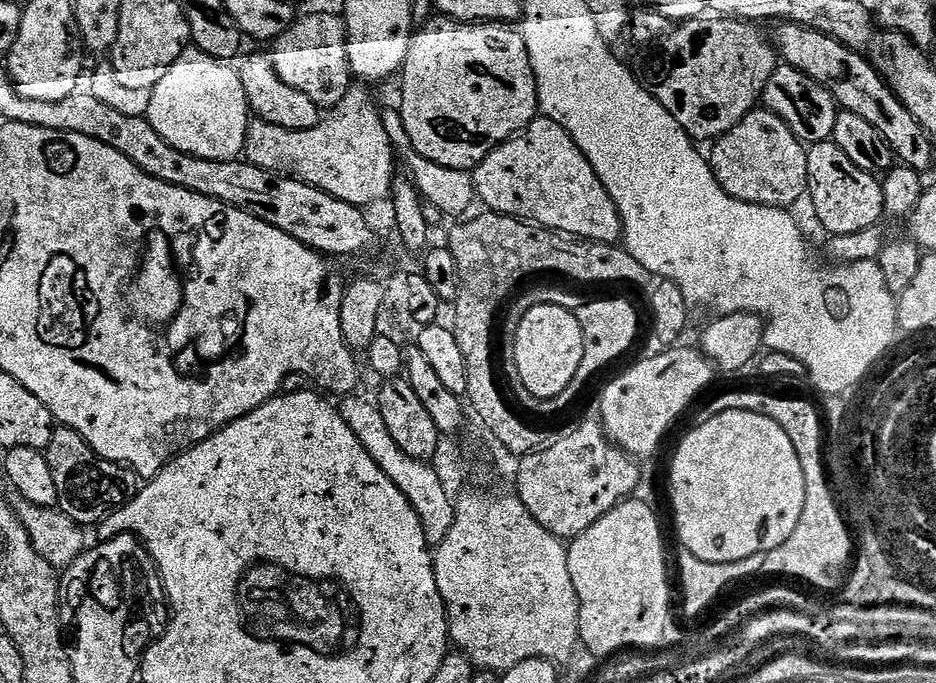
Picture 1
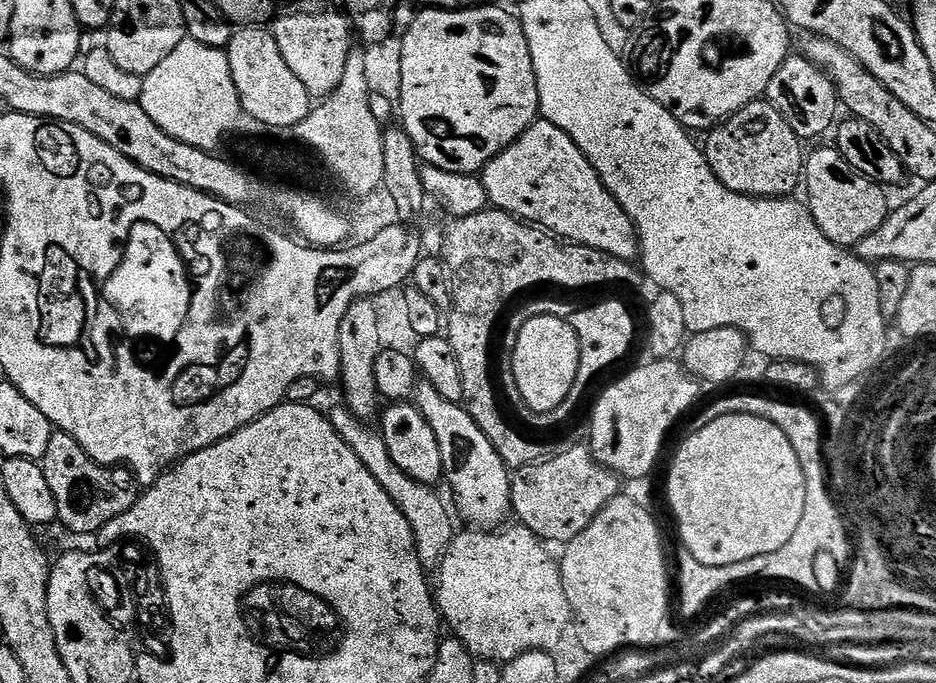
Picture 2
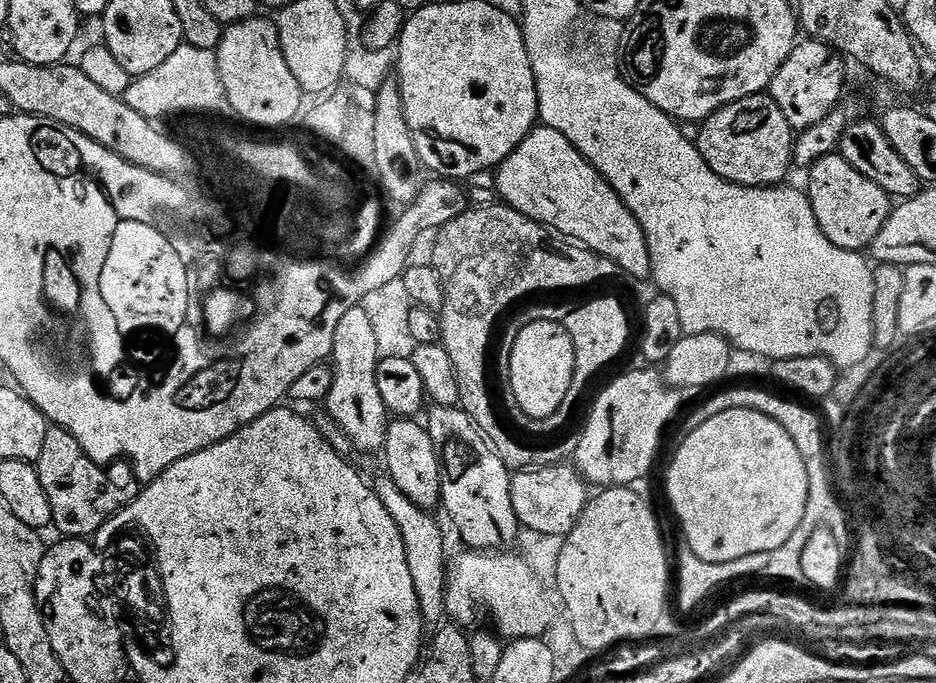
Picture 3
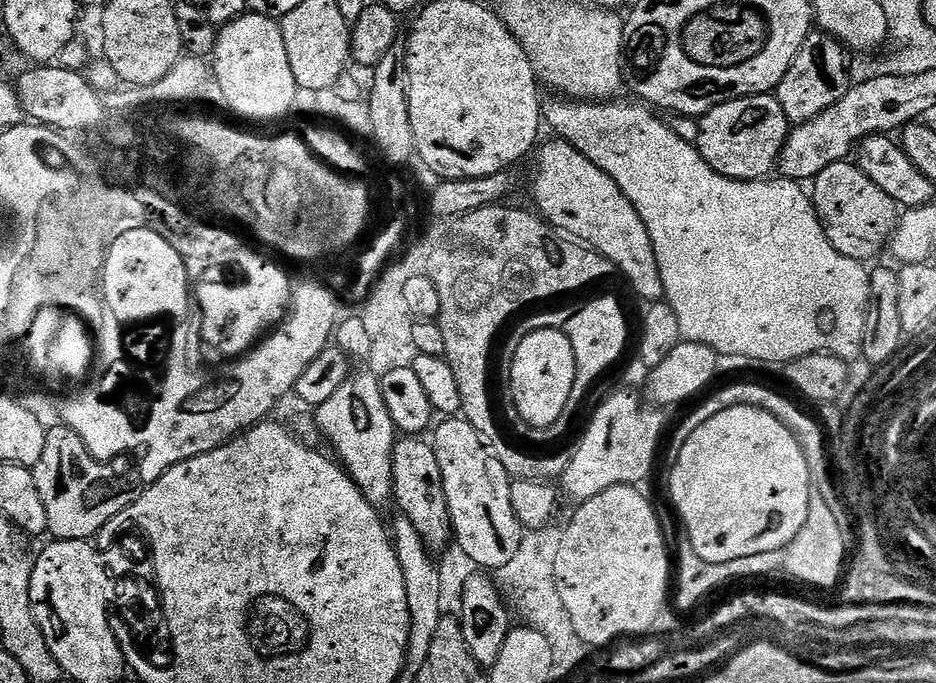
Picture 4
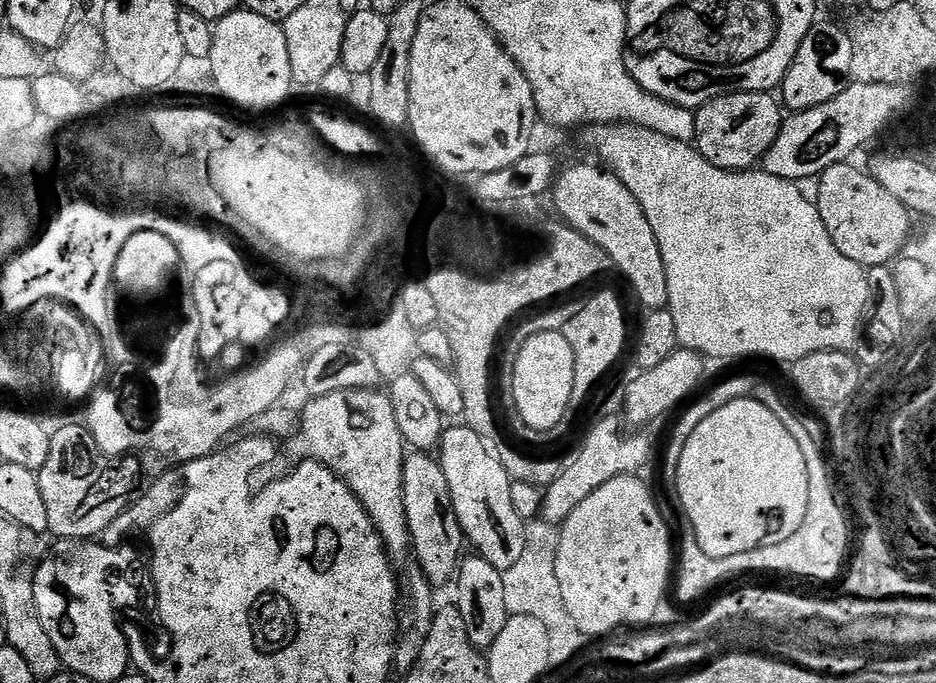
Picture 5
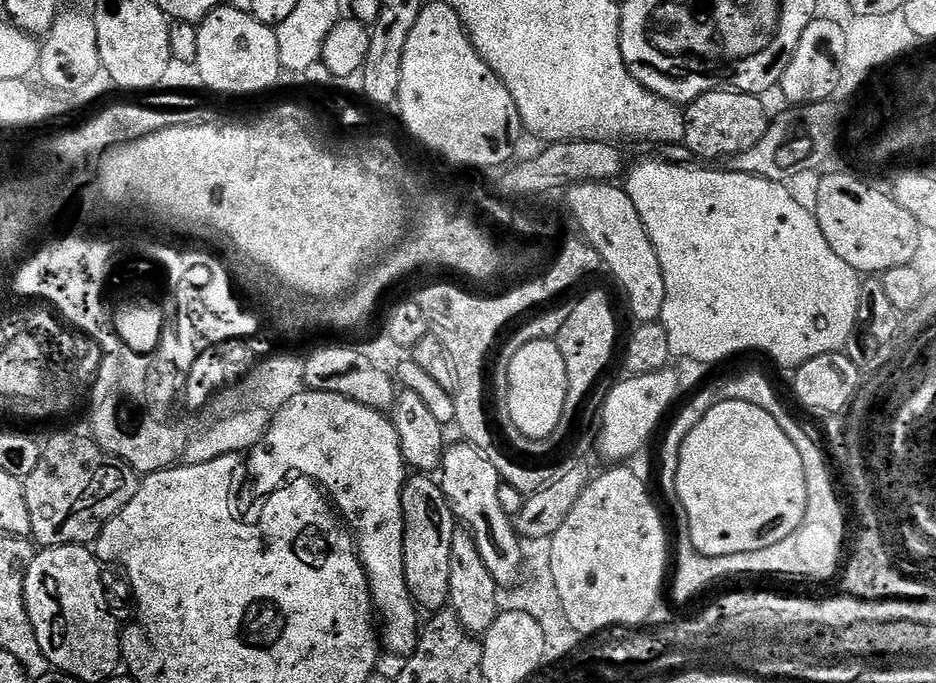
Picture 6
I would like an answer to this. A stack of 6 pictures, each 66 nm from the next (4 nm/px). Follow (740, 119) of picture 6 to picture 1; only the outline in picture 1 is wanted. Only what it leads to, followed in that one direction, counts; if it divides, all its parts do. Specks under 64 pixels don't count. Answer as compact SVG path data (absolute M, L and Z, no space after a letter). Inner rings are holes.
M760 106L746 114L738 126L719 137L710 151L712 172L722 190L735 200L766 208L791 209L808 191L808 148L773 112Z

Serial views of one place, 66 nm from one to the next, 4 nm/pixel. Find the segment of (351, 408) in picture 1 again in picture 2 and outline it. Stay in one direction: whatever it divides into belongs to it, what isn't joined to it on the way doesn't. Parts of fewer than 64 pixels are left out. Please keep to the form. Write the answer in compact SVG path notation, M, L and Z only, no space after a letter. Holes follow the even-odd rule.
M338 404L331 411L328 410L326 415L342 440L354 450L354 454L362 460L362 464L370 470L370 474L374 475L378 484L390 494L390 498L393 498L395 504L406 516L407 521L410 522L411 529L414 530L419 560L425 566L437 565L443 559L444 553L447 552L447 548L456 534L454 518L442 505L439 493L433 487L418 484L408 475L402 474L398 470L398 466L395 466L394 460L390 458L383 435L374 428L372 430L364 425L367 423L361 417L354 415L347 405Z

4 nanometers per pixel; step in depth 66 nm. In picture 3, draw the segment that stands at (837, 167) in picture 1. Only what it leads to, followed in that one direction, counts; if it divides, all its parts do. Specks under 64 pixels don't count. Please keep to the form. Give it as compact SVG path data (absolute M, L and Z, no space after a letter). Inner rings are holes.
M840 154L821 156L807 169L808 201L818 218L818 226L834 246L851 252L867 249L878 236L878 230L886 226L888 215L894 207L893 197L875 185L870 178L863 176L843 159Z

